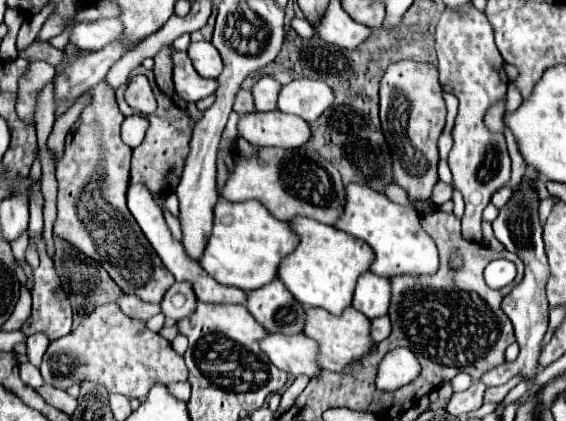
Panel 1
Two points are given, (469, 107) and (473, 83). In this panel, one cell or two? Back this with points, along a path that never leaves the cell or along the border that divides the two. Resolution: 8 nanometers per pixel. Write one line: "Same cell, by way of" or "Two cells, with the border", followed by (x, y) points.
Same cell, by way of (475, 96)

